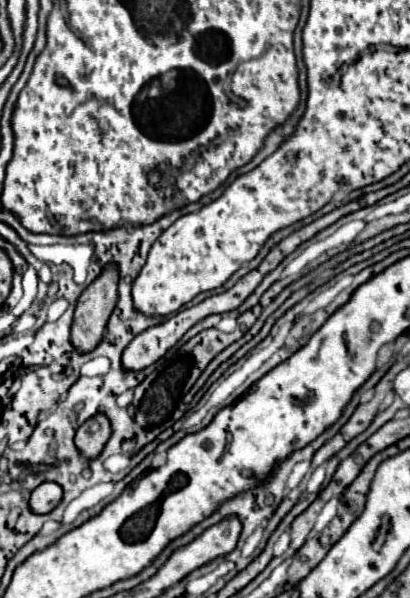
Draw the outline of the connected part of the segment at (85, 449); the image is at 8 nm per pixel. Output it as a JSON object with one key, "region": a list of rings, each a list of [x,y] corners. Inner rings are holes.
{"region":[[[97,414],[97,416],[89,418],[77,430],[77,434],[75,434],[75,446],[77,446],[77,450],[79,450],[79,454],[83,458],[93,460],[93,458],[97,458],[103,452],[109,436],[111,436],[111,426],[109,426],[107,416]]]}

